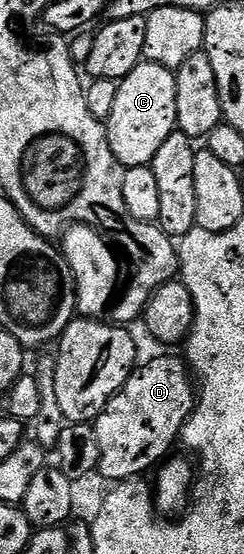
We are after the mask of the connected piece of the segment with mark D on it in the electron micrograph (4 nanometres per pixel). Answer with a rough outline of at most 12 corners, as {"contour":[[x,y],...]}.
{"contour":[[185,359],[135,367],[93,421],[96,472],[153,469],[194,413]]}

